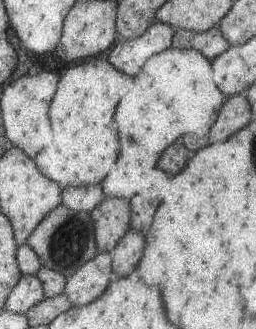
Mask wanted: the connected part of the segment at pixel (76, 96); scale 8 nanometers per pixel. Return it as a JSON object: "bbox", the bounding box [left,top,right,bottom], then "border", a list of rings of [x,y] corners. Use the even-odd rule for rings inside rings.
{"bbox":[32,57,133,189],"border":[[[101,57],[67,67],[57,82],[48,107],[52,141],[32,159],[39,173],[57,183],[61,189],[99,185],[105,173],[113,169],[113,161],[117,161],[117,127],[113,125],[113,117],[117,117],[117,101],[121,101],[121,93],[125,93],[129,85],[133,85],[133,76],[125,75]]]}

